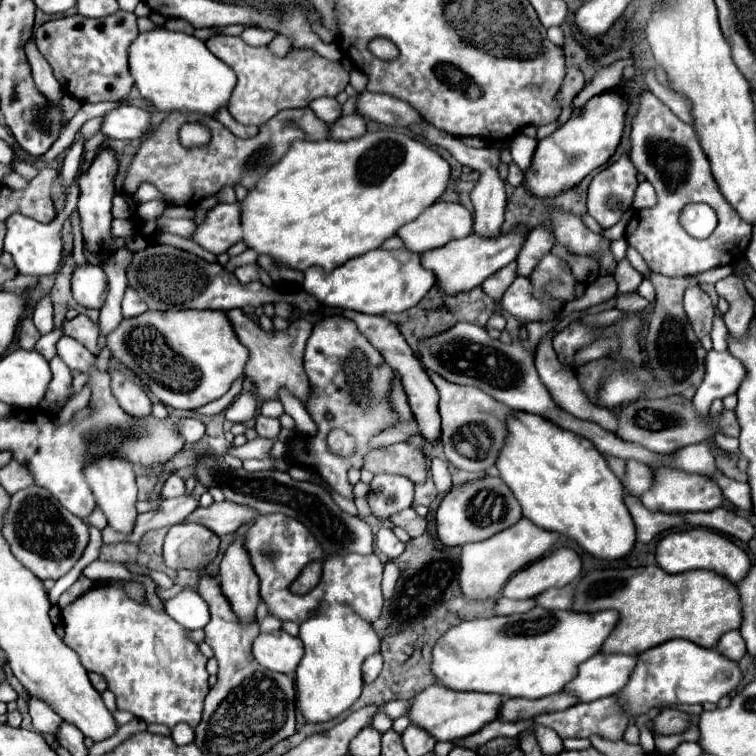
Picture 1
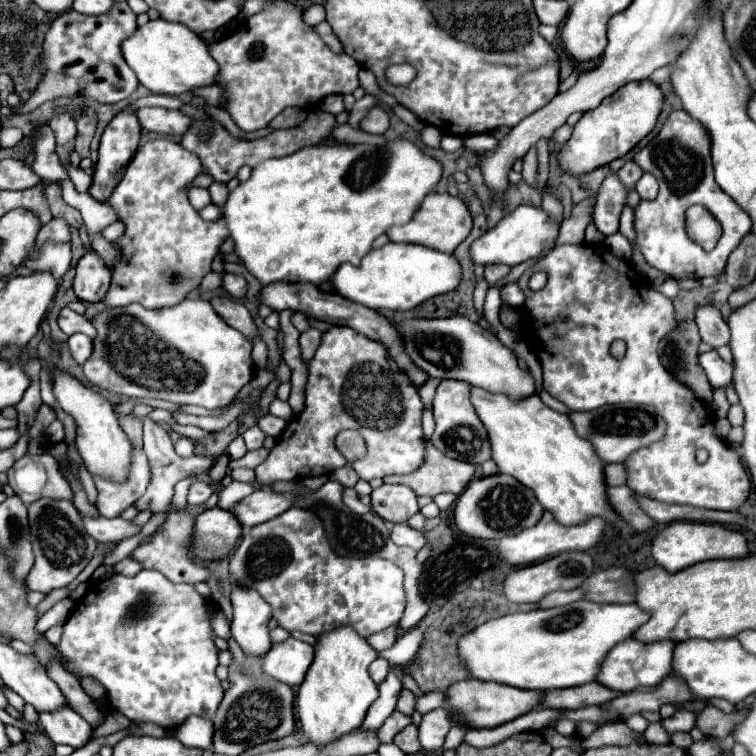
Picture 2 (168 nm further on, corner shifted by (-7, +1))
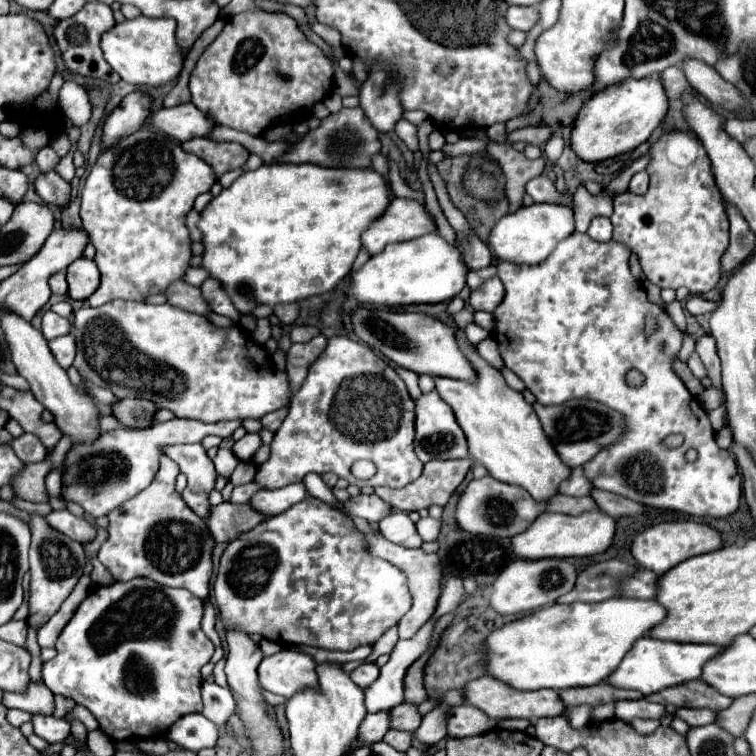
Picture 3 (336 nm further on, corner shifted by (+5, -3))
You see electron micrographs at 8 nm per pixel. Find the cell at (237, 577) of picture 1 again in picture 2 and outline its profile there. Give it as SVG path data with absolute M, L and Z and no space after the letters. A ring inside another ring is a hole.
M234 585L232 607L234 607L234 617L230 623L232 639L250 657L266 655L268 647L272 647L268 637L268 621L270 621L268 603L256 591Z

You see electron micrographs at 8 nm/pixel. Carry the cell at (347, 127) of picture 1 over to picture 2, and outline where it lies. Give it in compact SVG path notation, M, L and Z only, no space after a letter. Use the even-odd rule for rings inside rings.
M374 107L366 117L364 121L360 123L362 125L362 131L366 133L376 133L376 135L382 135L388 125L390 125L390 117L388 117L388 111L384 107Z

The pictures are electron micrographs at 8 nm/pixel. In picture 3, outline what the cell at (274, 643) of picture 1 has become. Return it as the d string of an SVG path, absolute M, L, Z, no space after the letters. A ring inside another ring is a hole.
M282 649L262 659L258 667L258 681L262 689L288 699L296 691L316 685L314 667L316 661L310 655L296 649Z

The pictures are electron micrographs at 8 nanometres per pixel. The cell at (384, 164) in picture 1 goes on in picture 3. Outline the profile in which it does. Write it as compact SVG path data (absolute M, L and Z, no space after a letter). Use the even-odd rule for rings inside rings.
M274 163L274 165L260 165L256 171L248 171L240 175L228 189L222 189L218 197L214 197L206 209L200 215L198 227L204 233L204 261L202 267L210 273L210 277L220 279L226 285L226 291L234 303L234 307L240 313L252 313L254 303L262 305L278 305L278 303L294 303L298 299L306 299L310 295L322 295L326 291L332 291L352 269L352 263L362 247L362 233L370 227L370 223L376 221L378 215L382 215L388 209L388 203L392 201L392 189L390 183L386 181L384 175L376 173L372 167L362 167L362 169L352 169L352 167L320 167L316 163Z

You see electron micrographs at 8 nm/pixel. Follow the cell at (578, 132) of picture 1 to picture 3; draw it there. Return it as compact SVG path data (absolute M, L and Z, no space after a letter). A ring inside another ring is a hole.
M650 75L644 79L628 79L628 83L620 83L620 87L606 87L582 105L572 125L570 147L582 161L588 163L598 163L628 153L652 135L652 131L664 119L666 109L668 99L658 75Z

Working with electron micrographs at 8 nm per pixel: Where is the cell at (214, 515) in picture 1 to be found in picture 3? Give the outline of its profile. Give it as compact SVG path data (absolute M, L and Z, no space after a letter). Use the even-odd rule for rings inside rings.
M292 483L288 487L280 487L280 489L274 489L274 491L266 491L266 489L256 491L250 499L250 505L256 507L256 511L262 513L262 515L274 517L274 515L284 513L292 505L304 501L306 495L308 493L306 493L304 483Z

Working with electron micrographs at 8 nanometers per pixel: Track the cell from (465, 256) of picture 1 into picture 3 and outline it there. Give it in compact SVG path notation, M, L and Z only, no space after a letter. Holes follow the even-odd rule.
M532 203L530 207L520 207L516 213L508 213L492 227L488 235L488 247L498 261L510 263L542 263L558 241L574 233L574 213L570 207L556 203Z

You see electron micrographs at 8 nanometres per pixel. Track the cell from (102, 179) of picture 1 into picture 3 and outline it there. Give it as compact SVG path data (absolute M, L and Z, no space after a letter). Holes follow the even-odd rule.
M134 91L122 99L122 103L108 115L102 129L102 149L114 147L120 139L136 133L146 117L150 115L150 97L140 97L140 91Z

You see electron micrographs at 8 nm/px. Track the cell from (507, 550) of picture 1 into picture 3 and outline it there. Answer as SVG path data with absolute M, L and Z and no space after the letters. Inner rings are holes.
M586 511L584 515L572 517L562 513L542 513L528 531L512 537L512 551L522 559L544 559L544 557L590 557L604 553L614 537L616 521L604 511ZM554 553L554 555L540 555Z

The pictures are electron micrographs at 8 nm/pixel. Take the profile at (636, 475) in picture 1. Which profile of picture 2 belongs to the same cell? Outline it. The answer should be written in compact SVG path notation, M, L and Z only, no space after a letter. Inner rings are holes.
M610 463L604 467L606 485L626 485L626 471L622 463Z

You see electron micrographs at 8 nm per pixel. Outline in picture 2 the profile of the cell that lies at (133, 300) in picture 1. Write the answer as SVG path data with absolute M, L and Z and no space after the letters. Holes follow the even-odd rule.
M168 137L150 139L136 151L132 161L124 169L120 183L112 189L112 195L102 201L108 207L112 207L114 213L118 215L118 221L124 223L124 235L114 241L116 249L120 251L120 259L114 265L112 285L104 297L104 301L110 307L122 307L134 301L144 305L146 309L176 305L184 301L186 295L192 289L196 289L202 277L210 271L210 263L218 255L220 243L228 237L228 231L224 219L204 221L188 201L190 175L202 175L202 173L204 167L200 167L198 157Z

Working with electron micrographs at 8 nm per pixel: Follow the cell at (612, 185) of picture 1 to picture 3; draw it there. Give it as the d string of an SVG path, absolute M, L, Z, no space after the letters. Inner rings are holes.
M594 217L588 229L588 235L594 241L610 241L612 239L612 223L606 217Z

